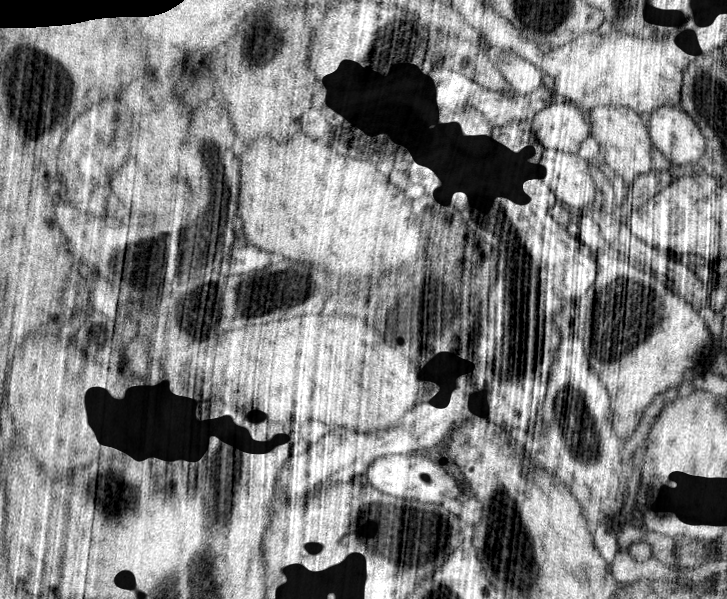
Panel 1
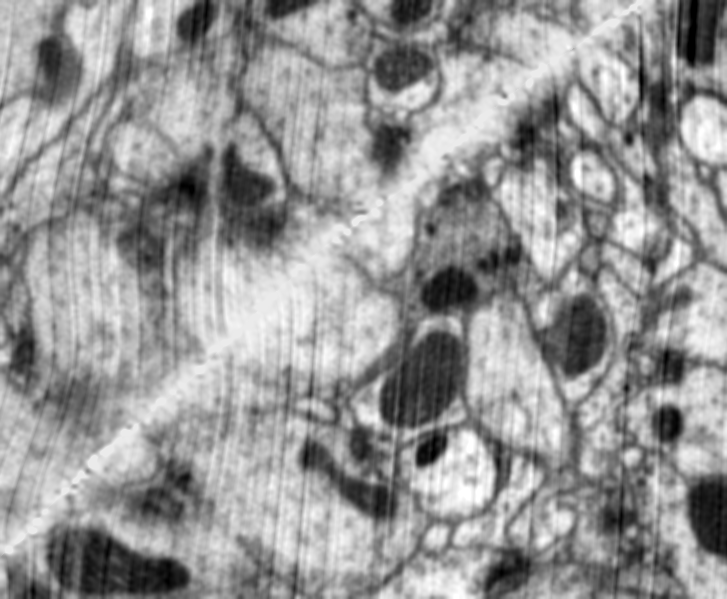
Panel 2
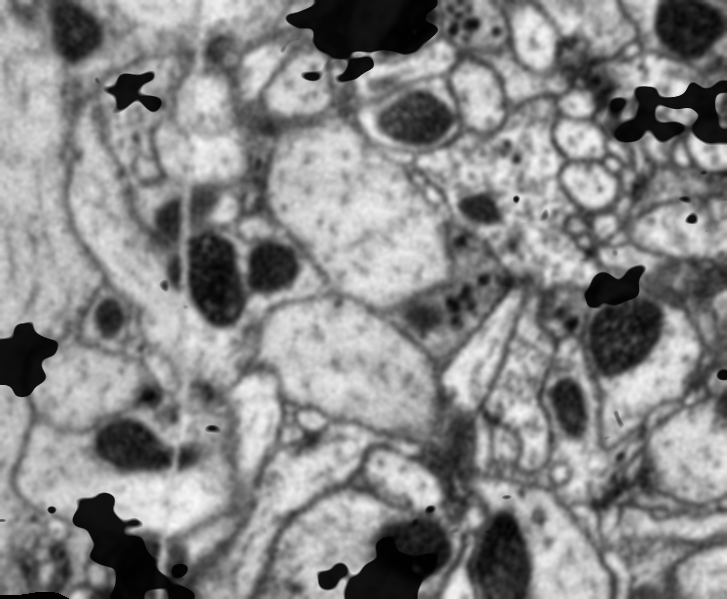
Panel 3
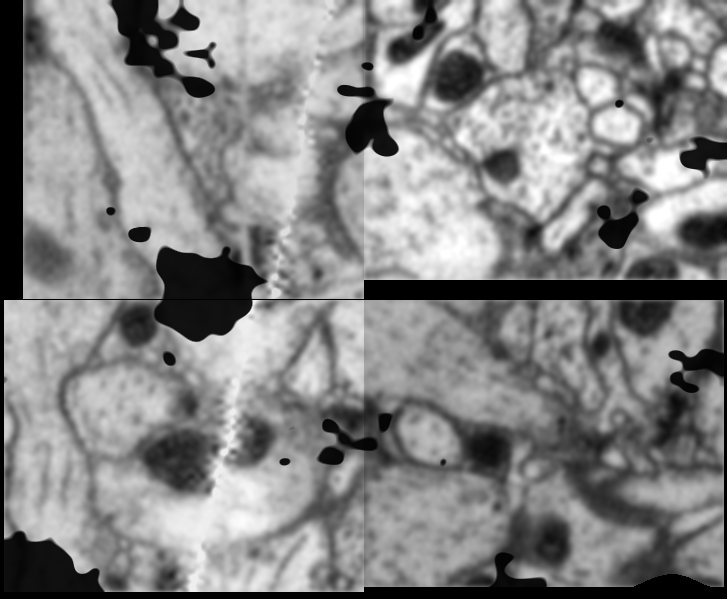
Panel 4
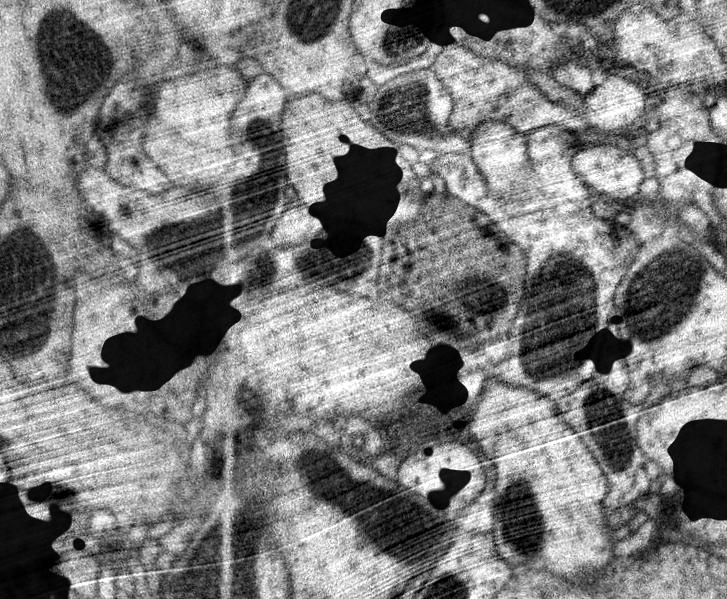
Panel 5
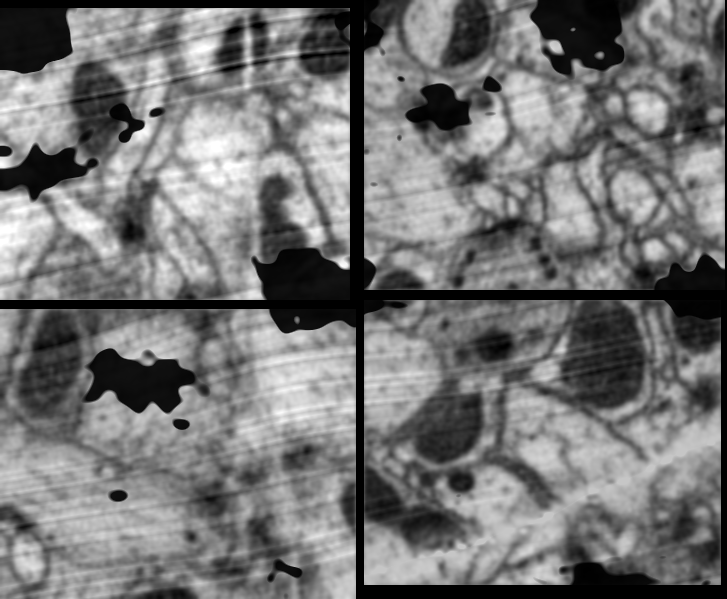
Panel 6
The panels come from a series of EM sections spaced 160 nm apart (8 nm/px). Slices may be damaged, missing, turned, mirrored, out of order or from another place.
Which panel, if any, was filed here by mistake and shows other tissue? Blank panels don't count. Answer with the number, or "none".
none

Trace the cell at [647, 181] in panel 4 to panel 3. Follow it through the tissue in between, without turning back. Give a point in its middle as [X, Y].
[713, 227]

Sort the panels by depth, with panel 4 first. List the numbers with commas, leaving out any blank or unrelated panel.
4, 3, 1, 5, 6, 2

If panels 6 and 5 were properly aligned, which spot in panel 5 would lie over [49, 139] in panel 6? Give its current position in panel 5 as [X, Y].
[10, 87]

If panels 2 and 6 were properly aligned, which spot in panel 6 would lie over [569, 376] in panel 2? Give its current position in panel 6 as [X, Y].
[610, 408]

